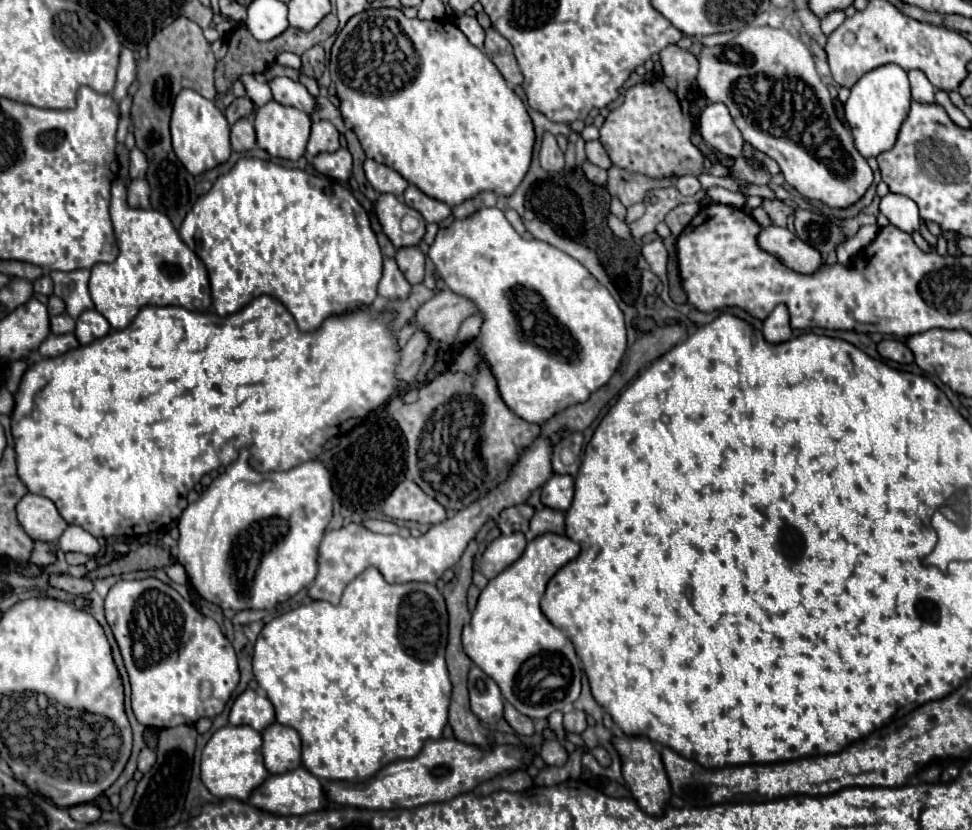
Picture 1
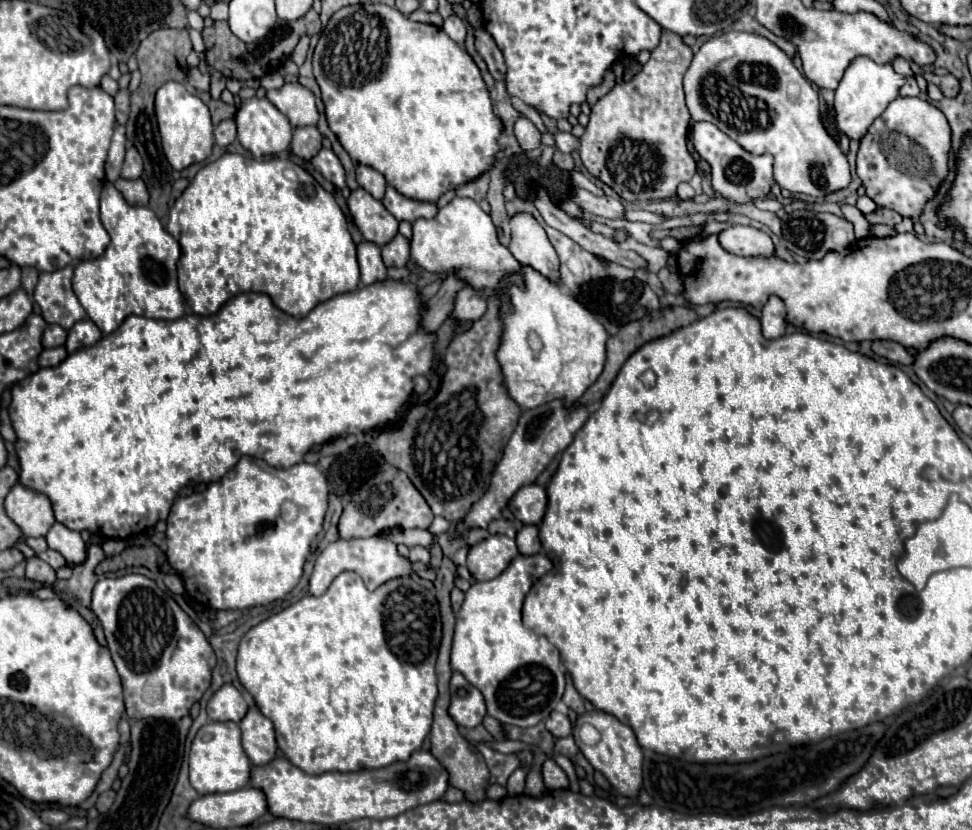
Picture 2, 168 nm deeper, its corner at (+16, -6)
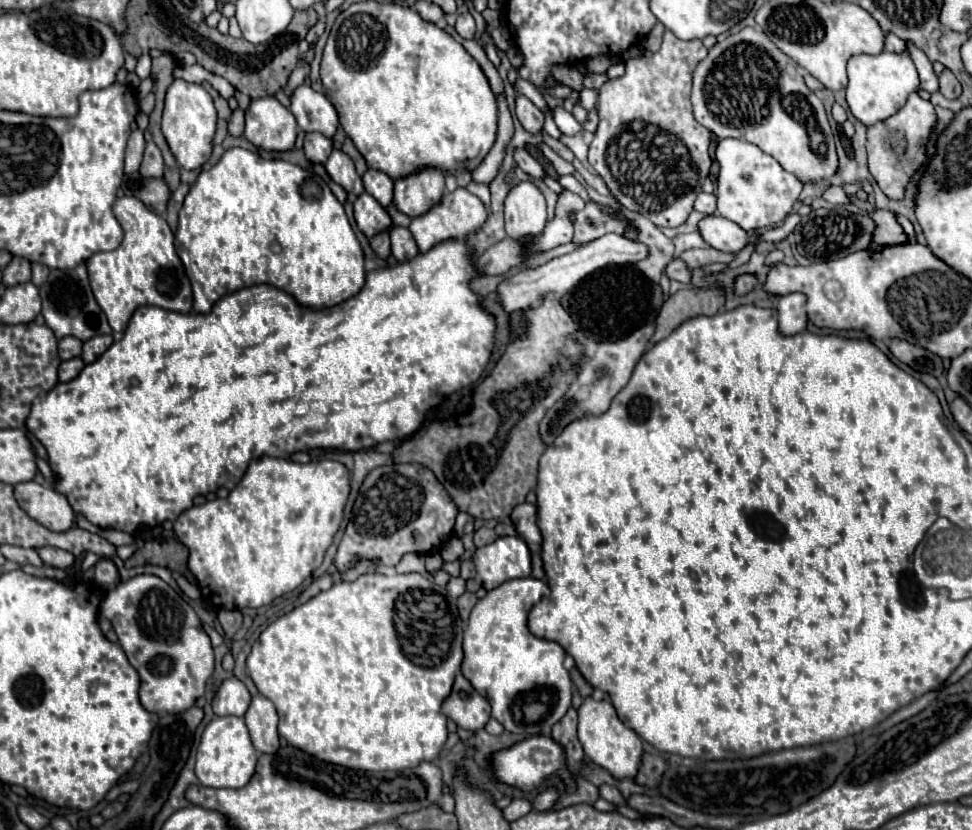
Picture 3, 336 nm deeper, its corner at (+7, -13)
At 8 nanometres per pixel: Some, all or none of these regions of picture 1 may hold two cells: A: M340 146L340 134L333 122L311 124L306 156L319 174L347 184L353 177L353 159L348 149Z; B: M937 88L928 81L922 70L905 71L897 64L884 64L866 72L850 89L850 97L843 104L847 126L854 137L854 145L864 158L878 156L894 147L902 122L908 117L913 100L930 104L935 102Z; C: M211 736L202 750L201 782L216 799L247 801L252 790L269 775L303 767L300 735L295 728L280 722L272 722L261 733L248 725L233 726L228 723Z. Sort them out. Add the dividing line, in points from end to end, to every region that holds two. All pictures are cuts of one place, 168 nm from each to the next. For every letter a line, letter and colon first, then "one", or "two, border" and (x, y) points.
A: two, border (341, 147), (331, 152), (317, 153), (309, 158)
B: two, border (907, 71), (910, 96), (913, 99)
C: two, border (261, 733), (261, 758), (269, 774)

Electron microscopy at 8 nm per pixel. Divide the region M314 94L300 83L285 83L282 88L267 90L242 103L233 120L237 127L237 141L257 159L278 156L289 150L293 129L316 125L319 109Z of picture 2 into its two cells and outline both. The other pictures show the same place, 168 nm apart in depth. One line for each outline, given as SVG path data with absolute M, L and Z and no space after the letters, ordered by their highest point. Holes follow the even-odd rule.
M285 83L282 88L267 90L263 95L288 118L293 129L316 125L319 109L314 94L300 83Z
M257 94L242 103L233 120L237 127L237 141L255 158L278 156L285 150L289 150L293 138L293 127L288 118L264 95Z

